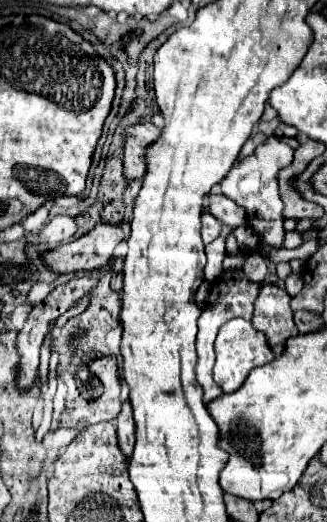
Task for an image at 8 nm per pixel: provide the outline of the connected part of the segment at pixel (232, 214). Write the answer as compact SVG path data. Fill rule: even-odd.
M211 193L209 195L209 213L219 219L221 223L229 225L231 229L237 229L241 225L247 223L247 215L245 211L231 199L227 199L221 193Z

